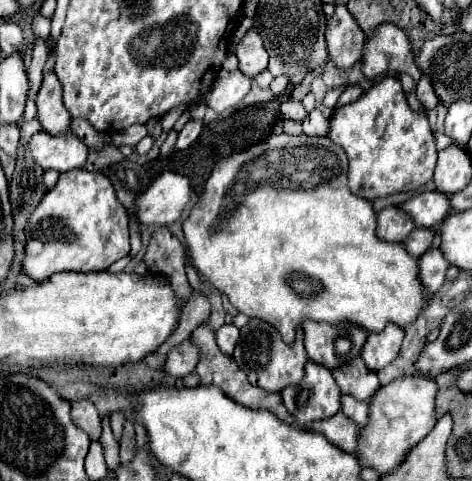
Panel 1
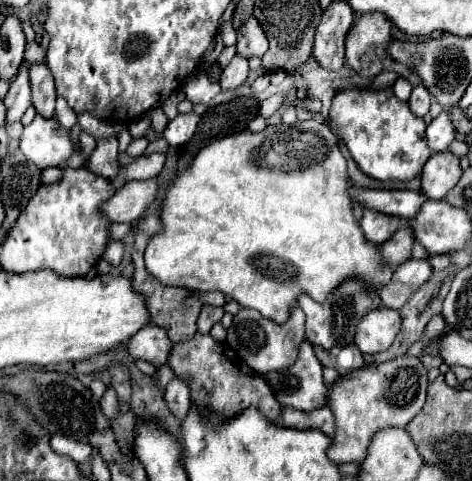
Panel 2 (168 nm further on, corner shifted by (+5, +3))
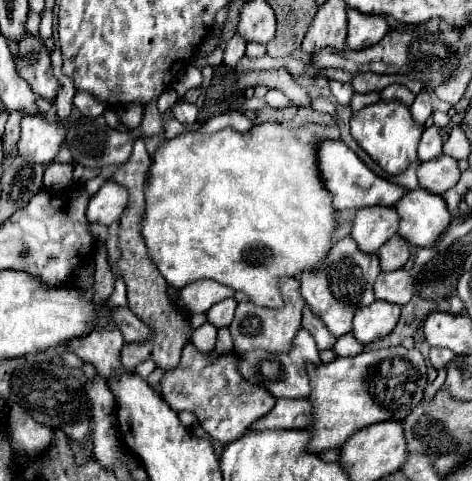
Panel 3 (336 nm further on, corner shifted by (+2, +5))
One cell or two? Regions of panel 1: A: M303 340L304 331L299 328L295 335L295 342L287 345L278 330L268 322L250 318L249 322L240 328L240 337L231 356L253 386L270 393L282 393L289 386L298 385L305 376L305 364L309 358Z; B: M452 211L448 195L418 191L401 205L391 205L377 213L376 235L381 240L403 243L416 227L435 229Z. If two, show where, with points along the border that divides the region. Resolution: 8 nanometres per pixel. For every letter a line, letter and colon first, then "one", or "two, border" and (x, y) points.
A: one
B: two, border (401, 205), (409, 216), (416, 226)

